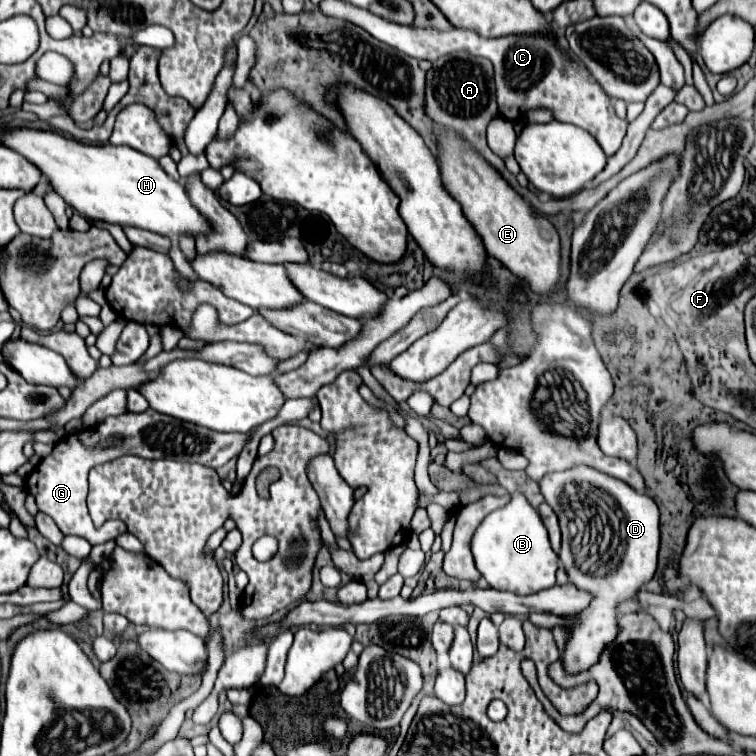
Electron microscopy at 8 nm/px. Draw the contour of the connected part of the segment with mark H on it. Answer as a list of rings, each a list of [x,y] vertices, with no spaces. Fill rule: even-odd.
[[[35,128],[5,130],[1,134],[1,144],[19,152],[37,166],[53,192],[57,192],[85,218],[115,222],[119,226],[135,226],[165,236],[199,236],[209,230],[209,224],[193,208],[183,184],[169,178],[159,162],[147,154],[127,146],[83,144],[57,132]]]

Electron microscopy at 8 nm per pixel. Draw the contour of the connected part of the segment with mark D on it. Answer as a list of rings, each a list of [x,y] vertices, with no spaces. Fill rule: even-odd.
[[[583,464],[581,468],[575,468],[575,470],[545,474],[539,480],[539,490],[541,494],[551,494],[547,502],[559,518],[559,526],[563,534],[563,548],[559,558],[565,566],[569,582],[577,586],[579,590],[593,594],[595,600],[585,610],[573,616],[531,614],[529,620],[535,626],[543,626],[549,630],[553,628],[565,630],[567,640],[561,654],[561,662],[567,674],[579,674],[595,666],[599,662],[601,652],[607,648],[607,644],[611,644],[619,636],[617,606],[621,602],[633,600],[639,588],[655,576],[657,552],[659,552],[659,508],[649,496],[635,492],[623,480],[617,480],[609,474],[597,472],[595,468],[583,466]],[[605,516],[607,516],[607,522],[601,522],[601,518]],[[571,542],[583,544],[583,548],[573,548],[573,552],[579,558],[587,560],[587,564],[579,564],[581,568],[589,568],[591,572],[595,572],[593,568],[595,566],[599,568],[599,556],[601,556],[601,564],[605,566],[605,570],[611,568],[611,562],[615,562],[613,570],[607,570],[605,576],[581,572],[581,568],[575,564],[575,558],[571,554]],[[591,544],[597,544],[597,546],[593,548]],[[603,544],[609,544],[609,546],[603,548]]]

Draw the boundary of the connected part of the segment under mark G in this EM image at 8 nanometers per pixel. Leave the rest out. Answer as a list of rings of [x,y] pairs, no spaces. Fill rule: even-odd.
[[[147,408],[141,414],[125,412],[119,416],[109,416],[107,420],[81,430],[67,434],[65,440],[59,440],[53,452],[43,458],[33,474],[27,478],[27,488],[37,498],[41,512],[49,514],[59,530],[67,536],[81,536],[89,544],[103,544],[115,540],[119,534],[127,532],[121,520],[107,520],[101,526],[95,526],[87,510],[87,474],[93,466],[115,460],[125,454],[135,454],[149,460],[177,460],[189,464],[203,464],[213,470],[227,464],[231,458],[239,456],[243,446],[251,440],[251,432],[215,432],[191,422],[183,422]]]

